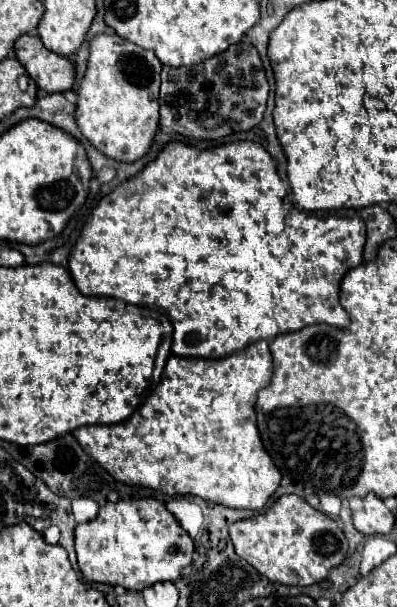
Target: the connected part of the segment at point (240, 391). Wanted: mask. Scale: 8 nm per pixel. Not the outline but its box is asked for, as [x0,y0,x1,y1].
[74,341,280,509]

